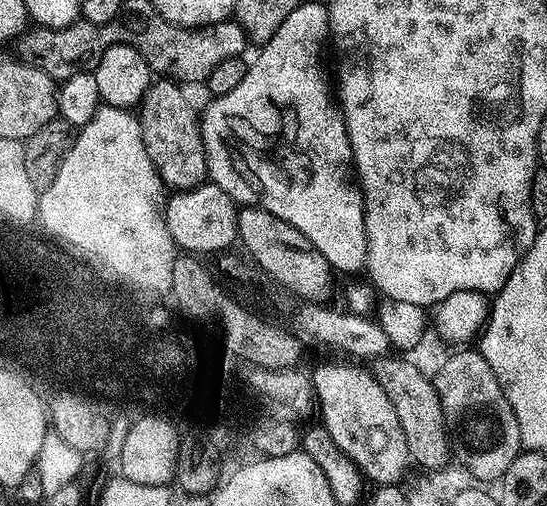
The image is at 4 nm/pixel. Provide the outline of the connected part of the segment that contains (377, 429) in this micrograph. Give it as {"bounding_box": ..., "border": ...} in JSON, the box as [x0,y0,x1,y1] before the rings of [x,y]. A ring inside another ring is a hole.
{"bounding_box":[311,358,409,486],"border":[[[345,358],[336,359],[320,364],[315,371],[311,372],[313,396],[320,407],[321,426],[328,429],[332,441],[345,453],[353,463],[360,468],[363,476],[373,484],[379,486],[394,485],[402,480],[400,460],[407,460],[409,452],[405,440],[404,431],[400,429],[400,421],[397,420],[396,409],[388,400],[384,389],[374,377],[373,372],[363,364],[347,361]]]}

